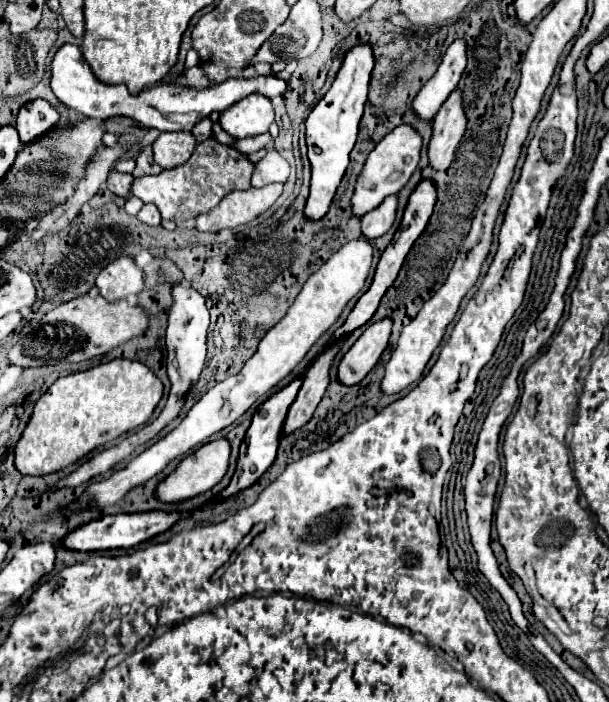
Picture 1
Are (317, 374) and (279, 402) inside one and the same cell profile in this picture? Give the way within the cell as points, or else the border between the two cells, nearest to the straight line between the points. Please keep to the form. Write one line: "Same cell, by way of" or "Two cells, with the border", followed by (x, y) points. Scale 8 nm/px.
Two cells, with the border (282, 437), (281, 432), (286, 415), (290, 405), (294, 403), (298, 396), (298, 391), (305, 377), (305, 371)

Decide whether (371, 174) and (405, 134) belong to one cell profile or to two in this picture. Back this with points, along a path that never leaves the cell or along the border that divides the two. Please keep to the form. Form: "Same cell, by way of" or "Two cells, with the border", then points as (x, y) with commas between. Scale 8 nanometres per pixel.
Same cell, by way of (385, 153)

